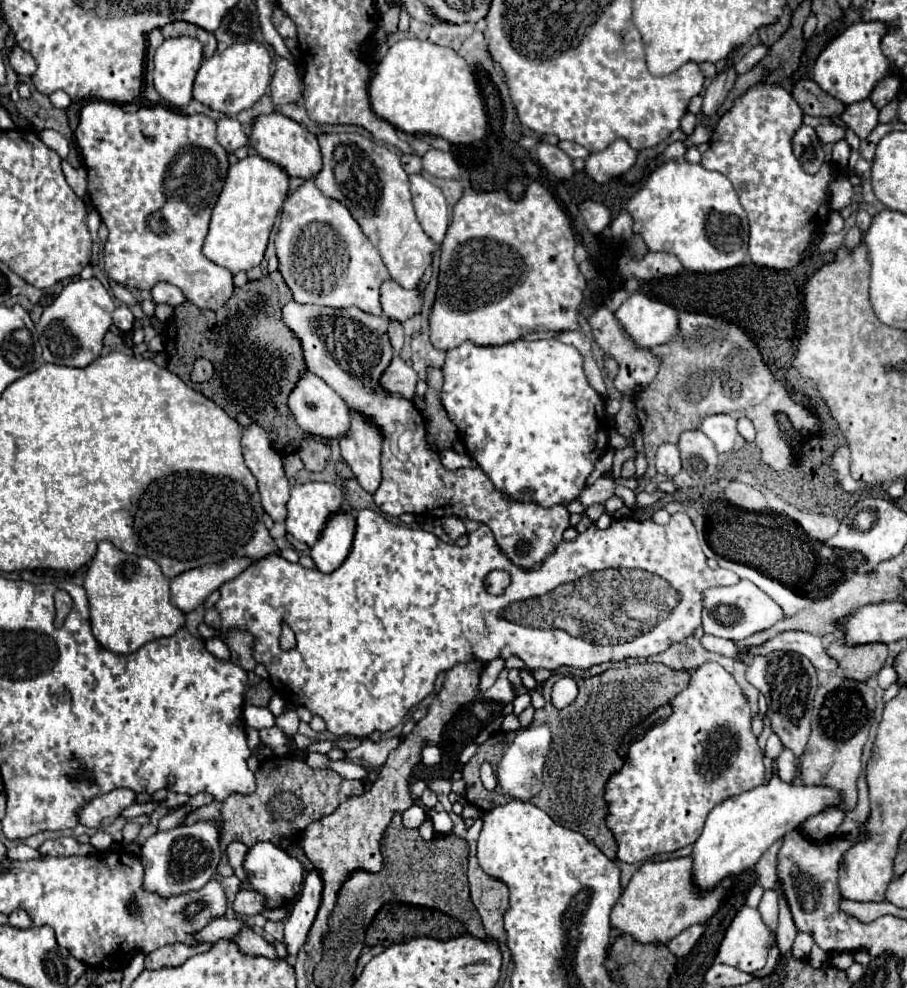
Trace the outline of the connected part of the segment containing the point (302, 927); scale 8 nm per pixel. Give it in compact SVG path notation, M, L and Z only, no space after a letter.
M311 870L303 882L303 890L299 900L295 902L287 922L285 922L285 944L289 954L297 954L307 940L315 914L321 906L323 880L319 870Z

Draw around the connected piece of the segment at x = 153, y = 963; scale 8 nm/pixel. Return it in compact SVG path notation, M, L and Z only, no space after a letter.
M169 944L169 946L161 946L157 950L153 950L151 954L147 954L145 958L145 968L147 970L159 970L163 966L177 966L183 964L187 958L191 958L193 954L205 952L209 950L211 944L197 944L197 946L185 946L185 944Z

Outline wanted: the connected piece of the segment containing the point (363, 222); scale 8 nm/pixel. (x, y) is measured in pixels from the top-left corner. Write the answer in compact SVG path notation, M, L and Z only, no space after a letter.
M323 134L319 136L319 144L323 168L313 178L317 188L325 196L347 206L363 234L379 250L391 278L399 286L415 290L425 270L433 264L439 244L435 244L417 222L409 190L409 174L403 170L399 156L387 146L375 144L371 138L359 134Z

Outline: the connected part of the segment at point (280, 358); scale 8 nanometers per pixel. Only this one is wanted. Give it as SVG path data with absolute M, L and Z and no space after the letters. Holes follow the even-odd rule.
M271 272L259 280L247 282L243 288L235 288L231 300L219 310L199 310L191 302L177 306L165 340L169 358L167 370L213 400L231 418L237 420L239 414L247 414L263 426L271 446L281 456L293 454L305 434L287 408L287 396L305 372L301 344L281 322L281 306L287 302L291 302L291 290L279 272ZM263 342L269 342L271 346L261 348L259 344ZM197 358L209 358L213 362L215 376L209 382L191 382L189 376Z

